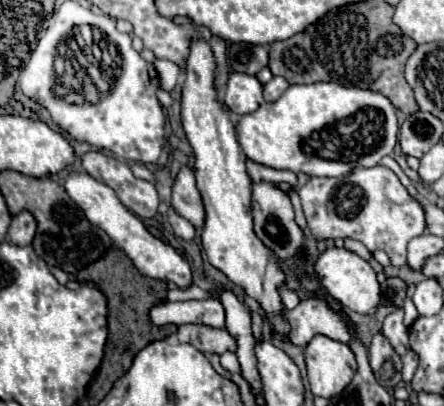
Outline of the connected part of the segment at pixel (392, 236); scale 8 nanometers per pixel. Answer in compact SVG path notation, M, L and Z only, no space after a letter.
M386 166L354 168L346 176L312 176L300 188L300 200L308 228L314 238L354 238L368 250L384 250L392 266L406 264L406 246L412 238L426 234L426 216L418 200L402 186L398 176Z

